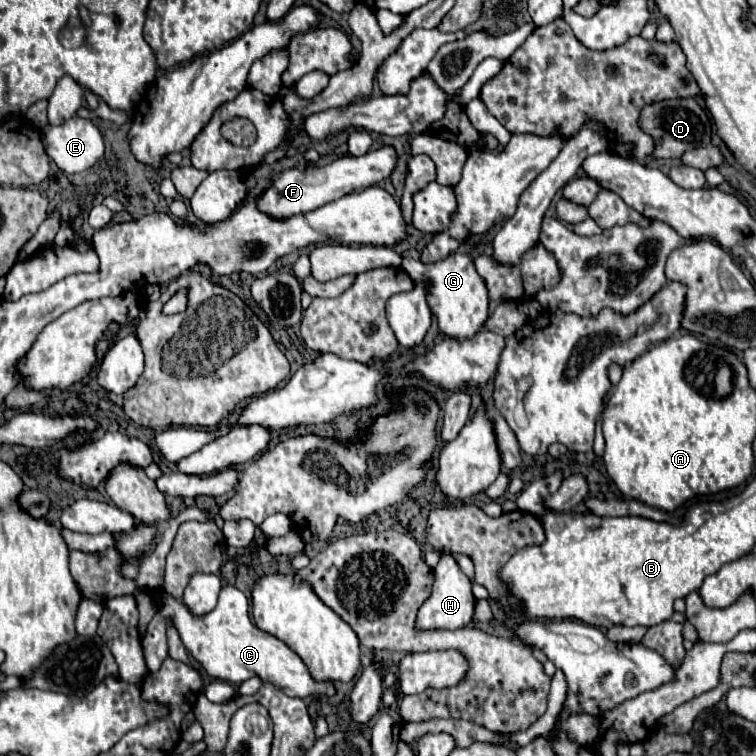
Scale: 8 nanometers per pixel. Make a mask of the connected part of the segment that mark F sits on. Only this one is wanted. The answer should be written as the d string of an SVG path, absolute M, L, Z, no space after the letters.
M381 147L377 151L369 151L361 157L339 157L337 161L329 163L329 165L311 165L307 169L289 169L289 171L281 171L273 177L273 181L265 187L265 191L259 195L257 209L277 221L295 217L295 215L305 215L309 211L315 211L319 207L323 207L325 203L331 203L343 195L361 191L365 187L371 187L379 181L383 181L385 177L391 175L393 167L397 163L397 155L393 147Z

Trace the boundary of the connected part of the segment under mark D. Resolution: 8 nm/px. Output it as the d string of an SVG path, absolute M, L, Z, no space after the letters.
M671 99L645 107L639 117L639 127L653 135L655 139L655 157L681 157L685 151L699 149L711 143L711 123L705 109L695 99Z

